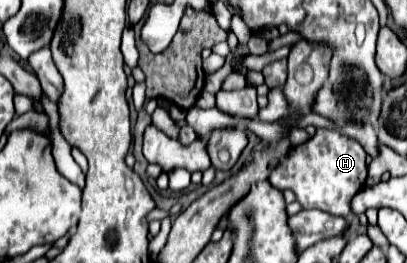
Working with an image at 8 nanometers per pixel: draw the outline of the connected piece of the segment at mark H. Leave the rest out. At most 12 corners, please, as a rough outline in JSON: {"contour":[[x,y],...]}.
{"contour":[[318,128],[270,182],[348,218],[368,177],[358,140]]}

